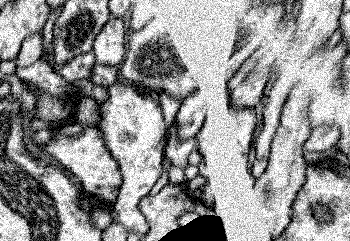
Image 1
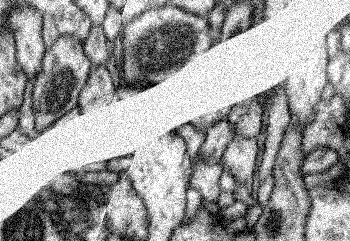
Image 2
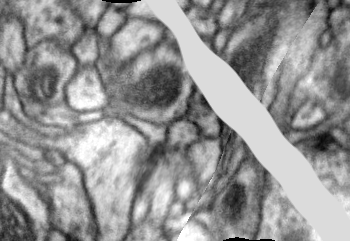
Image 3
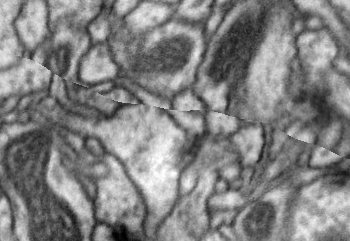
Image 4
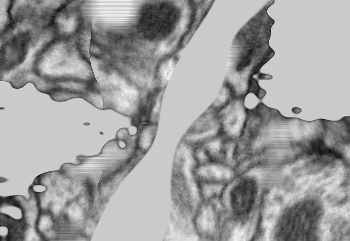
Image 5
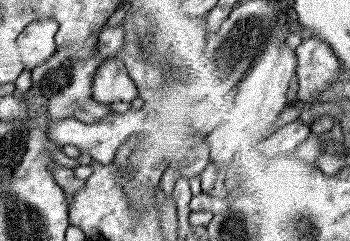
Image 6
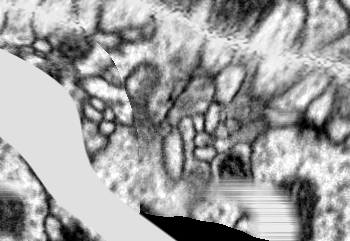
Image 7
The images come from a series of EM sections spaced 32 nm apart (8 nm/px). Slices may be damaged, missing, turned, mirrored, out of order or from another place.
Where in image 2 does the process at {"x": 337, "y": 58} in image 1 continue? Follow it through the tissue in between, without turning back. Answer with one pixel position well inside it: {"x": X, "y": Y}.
{"x": 333, "y": 130}

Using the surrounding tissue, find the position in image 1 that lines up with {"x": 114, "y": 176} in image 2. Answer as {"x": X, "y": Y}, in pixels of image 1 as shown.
{"x": 99, "y": 89}

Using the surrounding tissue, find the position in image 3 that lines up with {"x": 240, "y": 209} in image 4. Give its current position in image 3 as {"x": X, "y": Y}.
{"x": 218, "y": 191}

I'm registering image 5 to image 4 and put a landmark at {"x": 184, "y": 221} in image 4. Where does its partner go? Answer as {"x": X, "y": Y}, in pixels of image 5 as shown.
{"x": 176, "y": 194}

